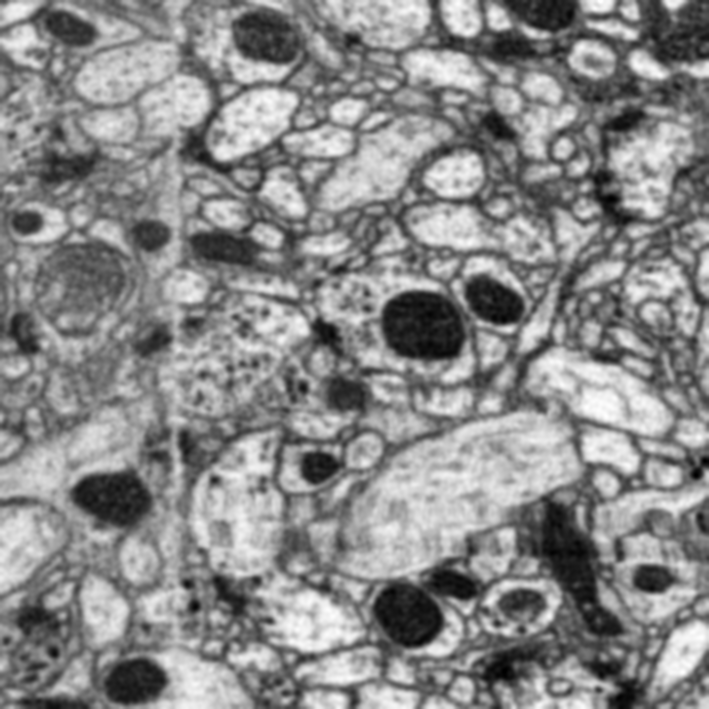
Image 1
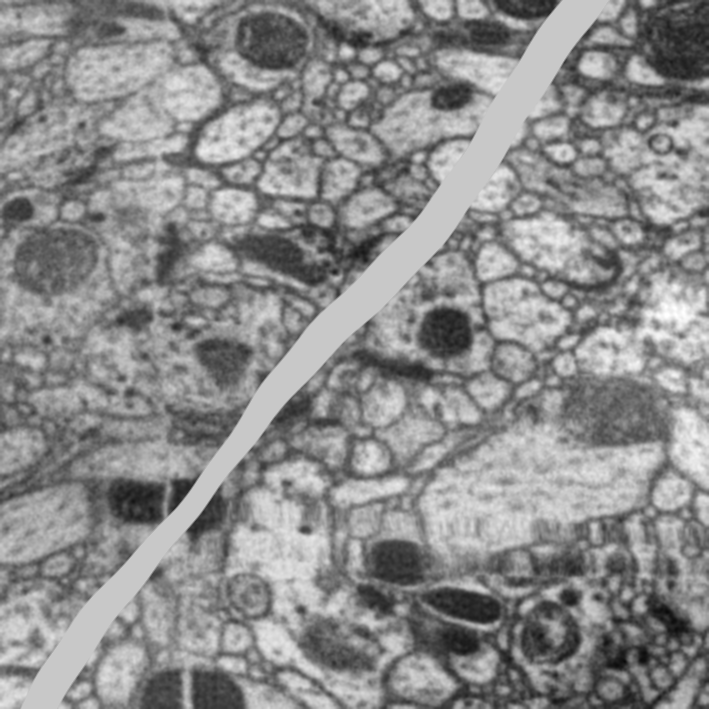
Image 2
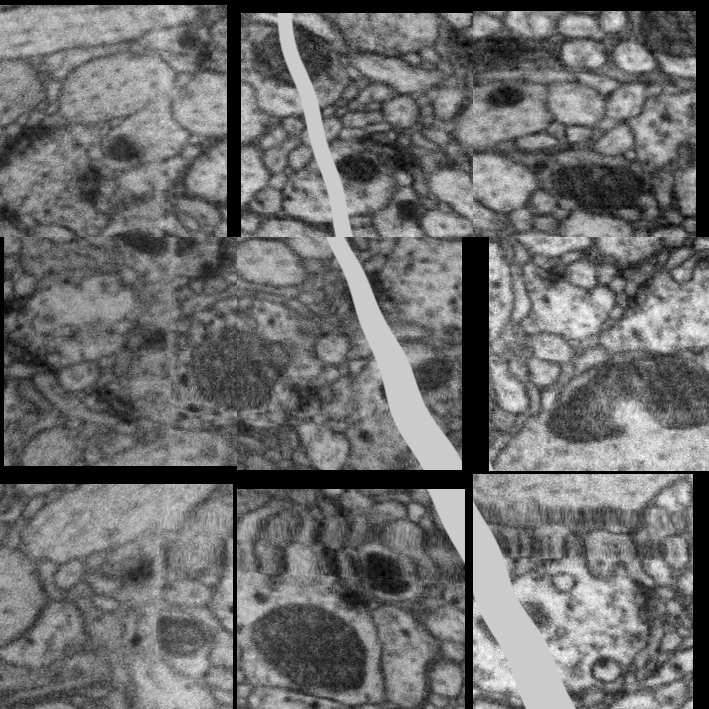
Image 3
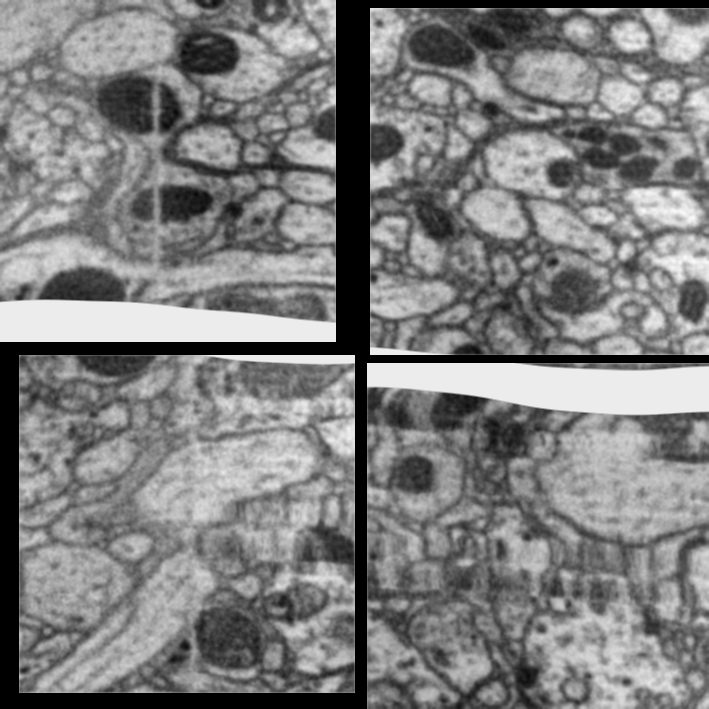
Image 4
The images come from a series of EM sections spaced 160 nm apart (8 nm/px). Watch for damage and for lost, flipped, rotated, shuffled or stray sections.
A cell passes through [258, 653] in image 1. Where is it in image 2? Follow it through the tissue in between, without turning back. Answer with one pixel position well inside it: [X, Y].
[301, 687]

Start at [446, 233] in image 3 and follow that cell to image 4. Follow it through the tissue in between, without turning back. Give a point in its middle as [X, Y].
[500, 214]

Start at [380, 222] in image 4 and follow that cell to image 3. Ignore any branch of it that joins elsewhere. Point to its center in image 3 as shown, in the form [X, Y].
[319, 244]

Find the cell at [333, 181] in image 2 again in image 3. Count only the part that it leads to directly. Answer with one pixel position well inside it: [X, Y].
[399, 223]

